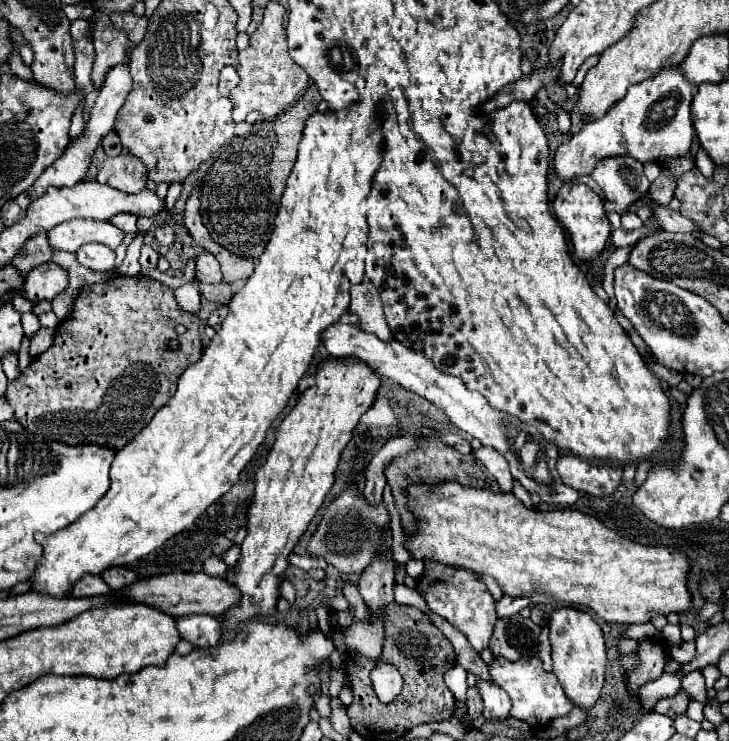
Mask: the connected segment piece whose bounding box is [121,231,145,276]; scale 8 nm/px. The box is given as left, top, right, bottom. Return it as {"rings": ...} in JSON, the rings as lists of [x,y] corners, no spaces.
{"rings":[[[138,231],[133,242],[129,245],[127,256],[121,264],[121,276],[137,276],[141,272],[141,266],[139,266],[137,258],[139,258],[139,250],[143,246],[144,236],[145,233]]]}

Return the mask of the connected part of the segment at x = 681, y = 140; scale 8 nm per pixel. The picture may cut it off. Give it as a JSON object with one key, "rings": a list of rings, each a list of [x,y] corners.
{"rings":[[[679,66],[665,68],[653,78],[633,84],[627,96],[603,118],[585,124],[579,134],[557,148],[553,156],[553,176],[563,182],[587,176],[595,164],[607,156],[627,154],[639,162],[661,162],[661,158],[675,158],[689,152],[695,136],[691,120],[693,94],[695,86],[681,74]]]}

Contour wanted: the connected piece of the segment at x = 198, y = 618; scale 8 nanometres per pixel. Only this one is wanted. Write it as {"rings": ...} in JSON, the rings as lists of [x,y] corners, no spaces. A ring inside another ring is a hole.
{"rings":[[[189,614],[189,616],[181,616],[175,622],[181,638],[191,642],[195,648],[217,646],[223,634],[219,620],[211,614]]]}

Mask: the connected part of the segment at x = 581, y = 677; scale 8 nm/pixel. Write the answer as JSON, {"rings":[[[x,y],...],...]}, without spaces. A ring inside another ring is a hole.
{"rings":[[[559,608],[549,616],[549,640],[553,674],[559,678],[565,694],[569,696],[569,700],[573,700],[577,708],[591,710],[601,696],[607,666],[605,640],[599,624],[587,612],[575,608]]]}

